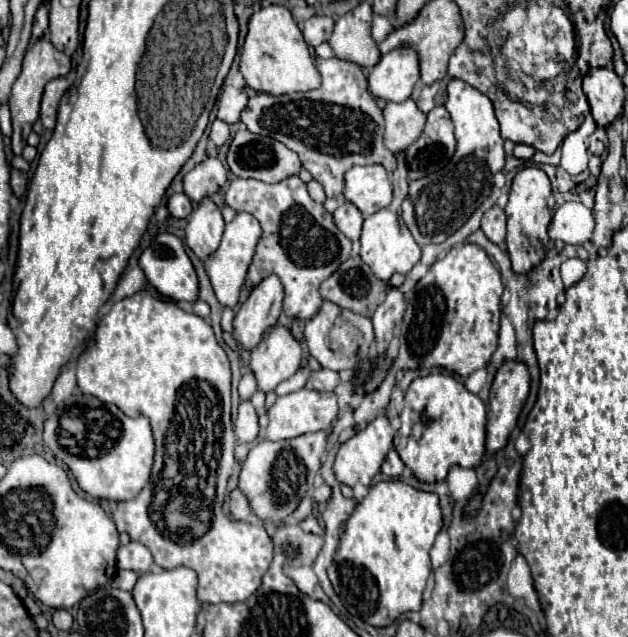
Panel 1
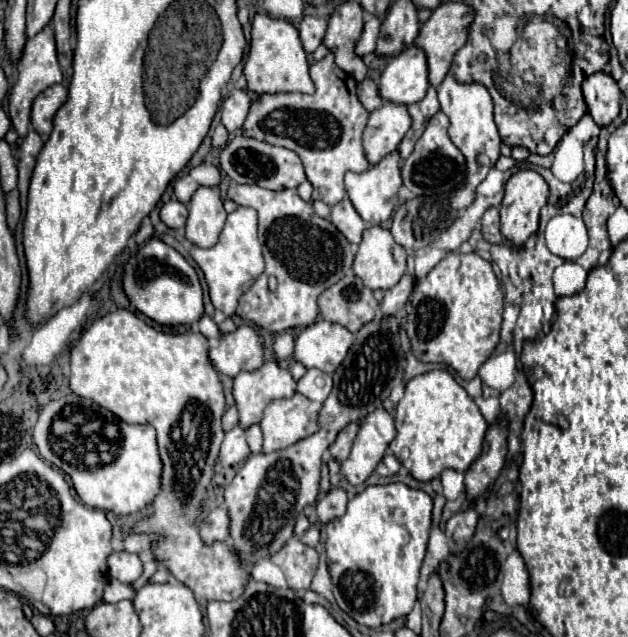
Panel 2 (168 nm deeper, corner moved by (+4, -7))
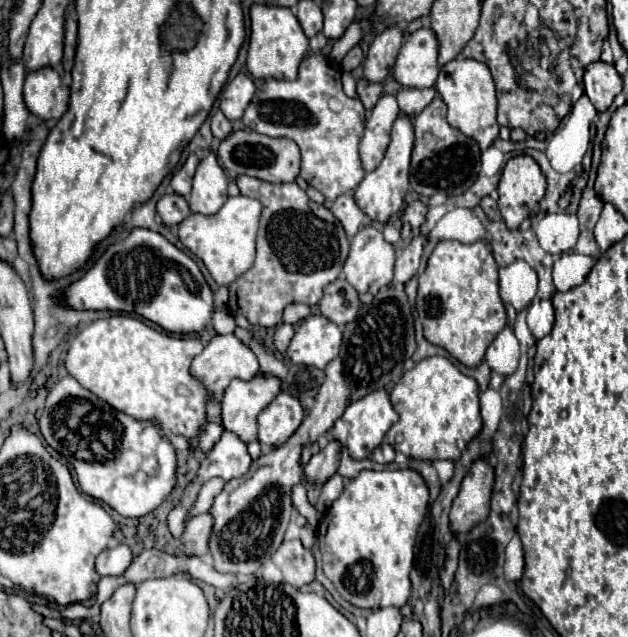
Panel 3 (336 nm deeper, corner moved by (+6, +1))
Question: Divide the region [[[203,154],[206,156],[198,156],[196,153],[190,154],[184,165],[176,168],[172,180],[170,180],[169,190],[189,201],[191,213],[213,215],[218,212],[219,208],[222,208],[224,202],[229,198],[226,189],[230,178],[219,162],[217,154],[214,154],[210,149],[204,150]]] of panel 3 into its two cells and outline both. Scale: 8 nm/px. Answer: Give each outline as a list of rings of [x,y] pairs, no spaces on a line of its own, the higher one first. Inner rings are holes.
[[[210,149],[204,150],[203,154],[206,154],[206,156],[200,156],[200,162],[194,174],[191,197],[188,201],[191,213],[213,215],[218,212],[219,208],[222,208],[224,202],[229,198],[226,189],[230,178],[221,162],[219,162],[217,154],[214,154]]]
[[[192,153],[186,158],[183,166],[176,168],[176,171],[173,172],[172,180],[170,180],[170,192],[178,194],[187,200],[191,197],[194,174],[199,162],[200,156]]]

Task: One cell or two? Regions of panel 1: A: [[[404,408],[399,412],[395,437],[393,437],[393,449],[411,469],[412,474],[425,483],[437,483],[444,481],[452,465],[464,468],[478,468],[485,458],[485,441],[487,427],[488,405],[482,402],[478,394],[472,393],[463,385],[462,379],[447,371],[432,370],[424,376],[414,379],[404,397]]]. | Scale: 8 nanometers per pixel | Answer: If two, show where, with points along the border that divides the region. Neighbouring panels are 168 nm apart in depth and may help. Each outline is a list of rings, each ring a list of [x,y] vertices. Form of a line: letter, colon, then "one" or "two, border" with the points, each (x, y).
A: one

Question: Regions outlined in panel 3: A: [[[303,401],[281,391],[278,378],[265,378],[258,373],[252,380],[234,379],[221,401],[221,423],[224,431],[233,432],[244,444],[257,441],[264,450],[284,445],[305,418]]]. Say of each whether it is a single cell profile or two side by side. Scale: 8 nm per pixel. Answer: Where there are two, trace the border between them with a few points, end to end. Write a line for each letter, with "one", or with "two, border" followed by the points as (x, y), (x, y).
A: two, border (280, 390), (256, 416), (257, 440)

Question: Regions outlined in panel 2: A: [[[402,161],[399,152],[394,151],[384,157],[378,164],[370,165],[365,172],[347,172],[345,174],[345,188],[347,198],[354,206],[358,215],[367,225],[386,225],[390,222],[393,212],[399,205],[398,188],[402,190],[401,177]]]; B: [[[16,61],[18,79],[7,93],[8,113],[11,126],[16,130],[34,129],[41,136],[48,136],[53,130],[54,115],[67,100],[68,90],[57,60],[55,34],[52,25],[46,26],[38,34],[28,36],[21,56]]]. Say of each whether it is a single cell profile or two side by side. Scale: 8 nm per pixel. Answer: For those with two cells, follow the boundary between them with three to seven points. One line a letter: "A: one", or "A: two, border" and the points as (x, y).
A: one
B: two, border (63, 83), (51, 84), (33, 100), (29, 116), (30, 127)

